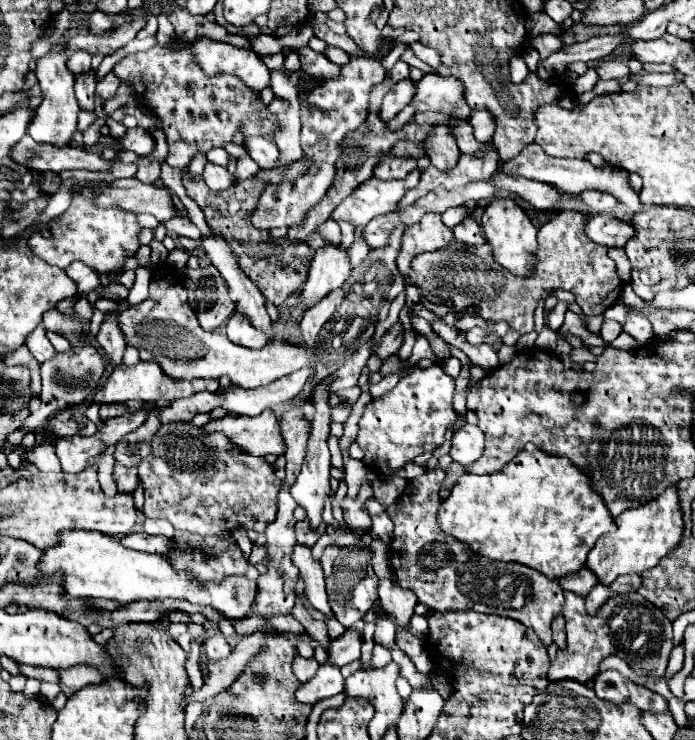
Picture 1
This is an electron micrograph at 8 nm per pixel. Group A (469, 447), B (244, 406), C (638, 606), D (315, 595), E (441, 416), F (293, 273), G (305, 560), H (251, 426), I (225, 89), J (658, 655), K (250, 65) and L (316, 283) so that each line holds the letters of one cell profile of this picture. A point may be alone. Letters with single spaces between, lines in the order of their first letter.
A
B
C J
D G
E
F
H
I
K
L

